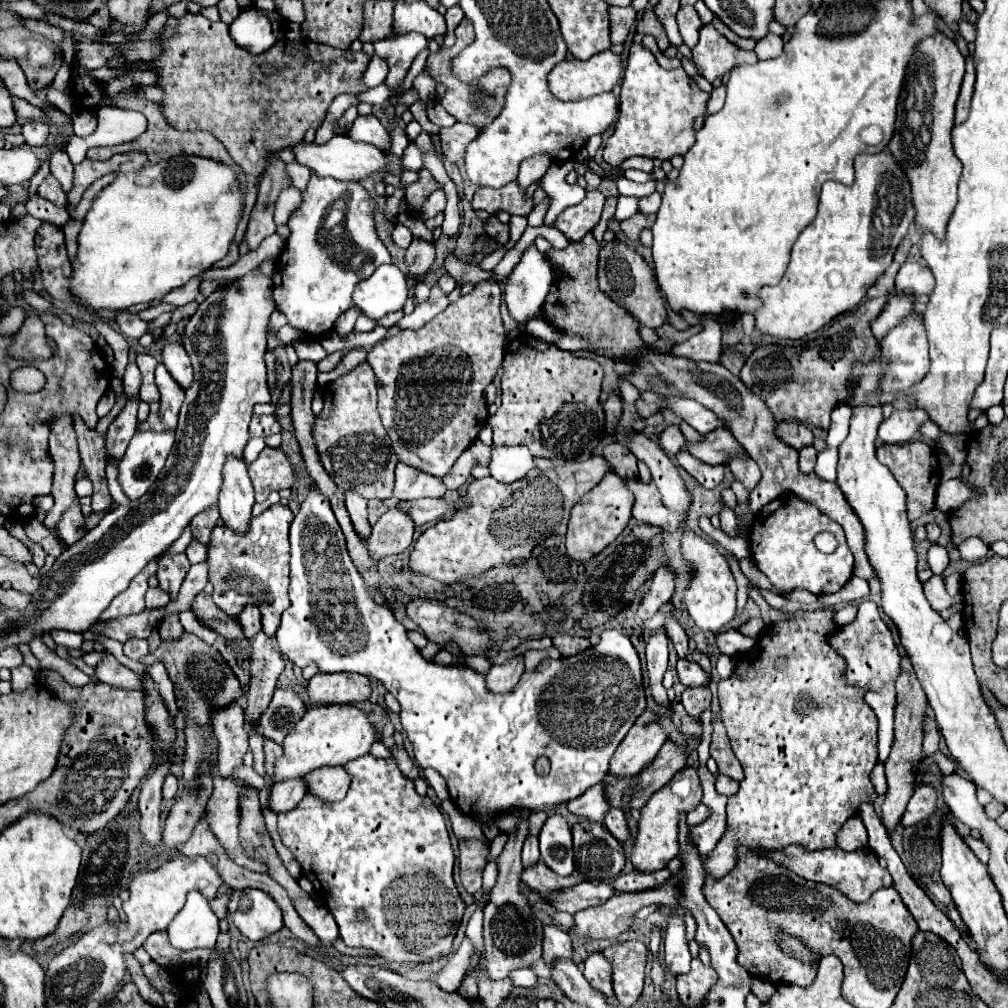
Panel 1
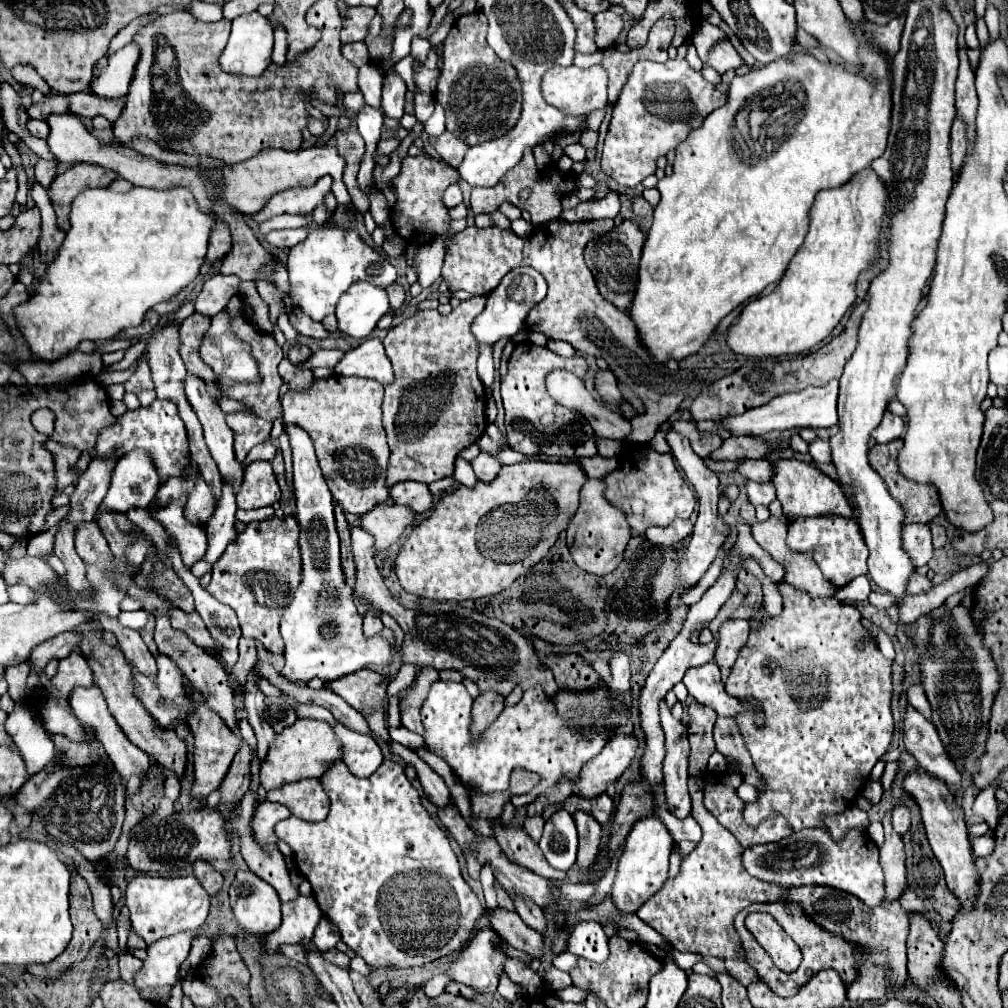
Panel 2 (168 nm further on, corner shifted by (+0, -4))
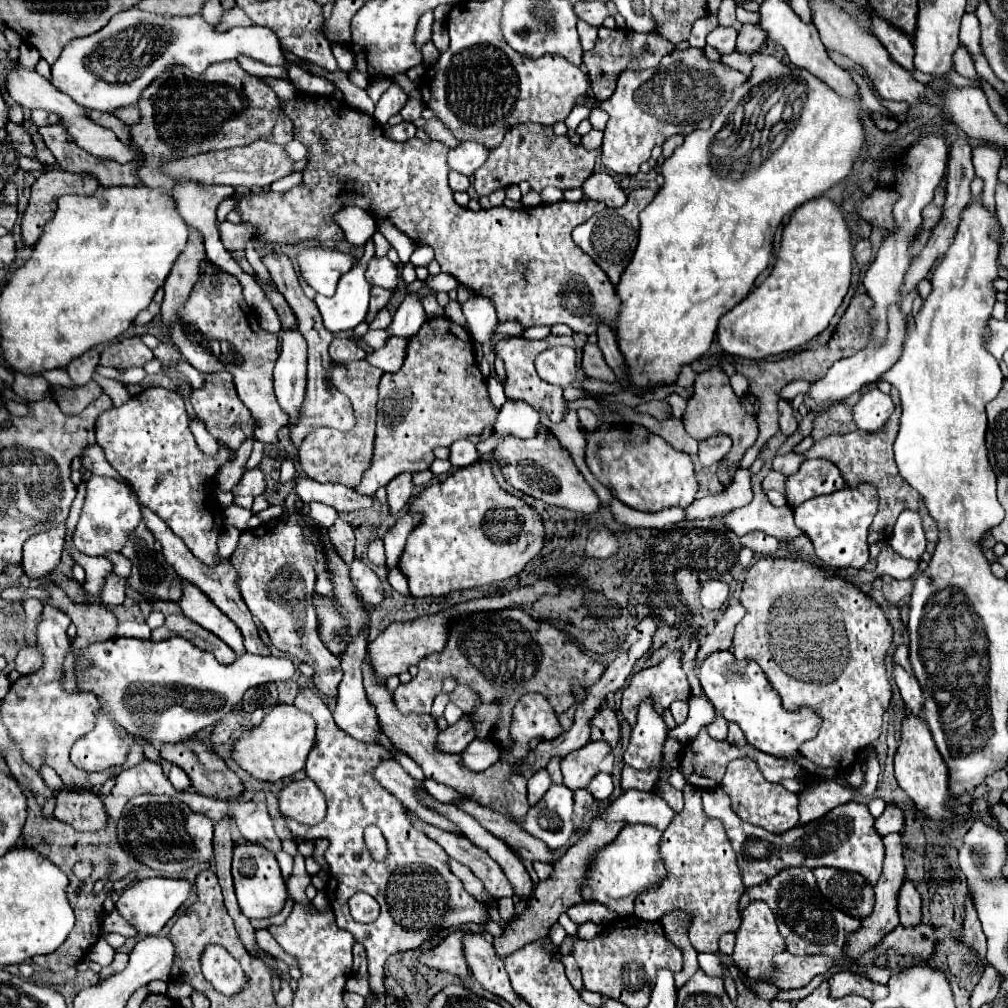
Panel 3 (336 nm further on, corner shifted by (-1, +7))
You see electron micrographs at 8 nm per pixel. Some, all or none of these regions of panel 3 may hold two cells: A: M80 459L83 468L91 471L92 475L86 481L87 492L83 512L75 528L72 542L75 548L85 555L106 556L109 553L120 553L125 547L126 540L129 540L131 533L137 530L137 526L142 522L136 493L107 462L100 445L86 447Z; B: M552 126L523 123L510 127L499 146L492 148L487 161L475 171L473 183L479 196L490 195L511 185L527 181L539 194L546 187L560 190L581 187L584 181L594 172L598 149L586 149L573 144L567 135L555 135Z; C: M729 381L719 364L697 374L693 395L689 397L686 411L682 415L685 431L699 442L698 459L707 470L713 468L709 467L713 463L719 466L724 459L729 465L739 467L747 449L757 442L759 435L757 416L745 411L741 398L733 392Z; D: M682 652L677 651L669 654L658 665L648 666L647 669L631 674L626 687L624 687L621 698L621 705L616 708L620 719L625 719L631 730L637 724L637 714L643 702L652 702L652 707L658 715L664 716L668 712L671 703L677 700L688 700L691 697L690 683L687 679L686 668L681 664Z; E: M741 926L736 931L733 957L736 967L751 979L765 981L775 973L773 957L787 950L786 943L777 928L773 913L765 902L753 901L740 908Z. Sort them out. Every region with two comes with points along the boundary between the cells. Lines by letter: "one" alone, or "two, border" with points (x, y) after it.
A: two, border (92, 474), (111, 476), (125, 484)
B: one
C: two, border (699, 442), (708, 436), (727, 436), (731, 444), (726, 459)
D: one
E: one

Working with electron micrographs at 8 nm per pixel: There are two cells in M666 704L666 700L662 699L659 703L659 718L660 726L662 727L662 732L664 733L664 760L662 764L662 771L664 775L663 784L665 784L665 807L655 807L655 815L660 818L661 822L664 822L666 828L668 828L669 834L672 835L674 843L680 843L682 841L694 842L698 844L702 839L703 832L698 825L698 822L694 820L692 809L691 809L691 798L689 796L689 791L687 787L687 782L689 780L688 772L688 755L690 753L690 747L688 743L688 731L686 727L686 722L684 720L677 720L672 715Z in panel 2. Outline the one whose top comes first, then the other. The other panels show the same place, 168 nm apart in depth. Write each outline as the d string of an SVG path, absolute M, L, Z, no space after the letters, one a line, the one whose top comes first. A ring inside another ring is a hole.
M662 699L659 703L659 718L664 733L664 760L662 771L665 784L666 808L675 818L683 819L692 813L691 798L687 787L689 780L688 731L684 720L677 720Z
M663 806L661 808L655 807L655 815L660 818L661 822L664 822L669 834L674 839L674 843L687 840L698 844L702 839L703 832L698 822L694 820L692 813L686 818L678 819L675 818L675 815L672 815L671 811L668 811L666 806Z

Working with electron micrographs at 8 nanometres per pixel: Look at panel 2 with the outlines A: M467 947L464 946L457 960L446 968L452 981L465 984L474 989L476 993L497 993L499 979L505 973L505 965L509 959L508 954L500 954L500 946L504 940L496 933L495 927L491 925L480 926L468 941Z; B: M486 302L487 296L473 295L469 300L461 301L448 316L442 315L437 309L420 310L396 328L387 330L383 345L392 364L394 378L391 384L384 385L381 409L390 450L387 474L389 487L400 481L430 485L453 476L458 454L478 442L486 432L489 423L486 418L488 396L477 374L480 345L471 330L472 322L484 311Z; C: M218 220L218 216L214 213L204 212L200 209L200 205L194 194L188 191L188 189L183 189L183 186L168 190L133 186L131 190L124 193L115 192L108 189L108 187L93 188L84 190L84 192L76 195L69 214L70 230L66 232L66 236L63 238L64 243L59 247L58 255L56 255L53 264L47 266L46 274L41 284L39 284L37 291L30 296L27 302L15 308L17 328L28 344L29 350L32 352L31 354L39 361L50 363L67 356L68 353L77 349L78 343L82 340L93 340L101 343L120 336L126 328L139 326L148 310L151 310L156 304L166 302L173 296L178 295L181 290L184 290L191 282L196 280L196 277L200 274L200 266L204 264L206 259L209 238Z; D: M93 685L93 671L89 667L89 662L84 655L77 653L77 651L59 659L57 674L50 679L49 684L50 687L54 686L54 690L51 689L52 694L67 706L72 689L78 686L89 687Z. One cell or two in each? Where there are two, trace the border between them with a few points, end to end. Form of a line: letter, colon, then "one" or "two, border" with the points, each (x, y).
A: one
B: one
C: one
D: one

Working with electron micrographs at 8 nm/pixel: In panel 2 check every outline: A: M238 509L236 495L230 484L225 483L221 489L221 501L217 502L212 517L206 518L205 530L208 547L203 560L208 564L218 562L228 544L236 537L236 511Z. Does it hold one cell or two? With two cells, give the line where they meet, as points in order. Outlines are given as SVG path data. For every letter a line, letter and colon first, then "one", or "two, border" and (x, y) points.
A: one

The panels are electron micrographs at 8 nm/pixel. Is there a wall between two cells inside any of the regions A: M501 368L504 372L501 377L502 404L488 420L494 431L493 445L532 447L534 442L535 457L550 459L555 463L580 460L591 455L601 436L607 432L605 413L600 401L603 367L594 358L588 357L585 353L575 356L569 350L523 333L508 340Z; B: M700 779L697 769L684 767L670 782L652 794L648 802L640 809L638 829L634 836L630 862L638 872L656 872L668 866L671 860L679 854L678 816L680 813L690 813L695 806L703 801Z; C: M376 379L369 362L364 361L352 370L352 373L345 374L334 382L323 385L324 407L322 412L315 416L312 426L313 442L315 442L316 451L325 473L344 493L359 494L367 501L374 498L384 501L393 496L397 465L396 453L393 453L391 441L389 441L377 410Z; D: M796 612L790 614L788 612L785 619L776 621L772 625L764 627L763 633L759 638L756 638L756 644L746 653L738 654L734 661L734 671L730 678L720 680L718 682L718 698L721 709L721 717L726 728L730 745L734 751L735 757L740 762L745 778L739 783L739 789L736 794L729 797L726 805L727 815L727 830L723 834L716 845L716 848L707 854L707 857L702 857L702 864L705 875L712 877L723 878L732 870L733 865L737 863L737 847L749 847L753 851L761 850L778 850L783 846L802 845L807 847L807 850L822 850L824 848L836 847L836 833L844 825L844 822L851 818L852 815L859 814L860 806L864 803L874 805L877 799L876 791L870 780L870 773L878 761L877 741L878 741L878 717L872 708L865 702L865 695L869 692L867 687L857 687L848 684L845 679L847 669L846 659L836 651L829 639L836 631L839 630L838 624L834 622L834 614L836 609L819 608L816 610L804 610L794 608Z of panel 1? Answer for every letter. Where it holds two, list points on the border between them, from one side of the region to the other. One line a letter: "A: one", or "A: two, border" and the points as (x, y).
A: one
B: one
C: one
D: one

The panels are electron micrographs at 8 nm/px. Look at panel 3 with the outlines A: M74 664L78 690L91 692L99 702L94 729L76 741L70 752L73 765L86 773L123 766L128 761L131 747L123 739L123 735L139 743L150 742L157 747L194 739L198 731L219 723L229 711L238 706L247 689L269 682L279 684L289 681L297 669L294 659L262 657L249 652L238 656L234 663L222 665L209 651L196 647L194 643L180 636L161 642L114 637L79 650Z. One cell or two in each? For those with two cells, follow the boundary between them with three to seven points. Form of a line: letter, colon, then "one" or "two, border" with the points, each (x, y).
A: one

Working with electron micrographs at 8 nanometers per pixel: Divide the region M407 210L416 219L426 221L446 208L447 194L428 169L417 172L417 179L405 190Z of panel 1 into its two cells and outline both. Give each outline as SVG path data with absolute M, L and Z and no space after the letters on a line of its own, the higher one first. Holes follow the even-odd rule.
M422 169L417 172L417 179L405 190L405 201L410 215L415 215L420 211L426 199L432 192L441 189L441 184L434 179L434 176L428 172L428 169Z
M442 189L436 190L430 194L430 197L426 199L426 203L422 205L420 211L415 213L414 217L426 221L428 218L432 218L443 211L446 208L446 204L447 194Z

